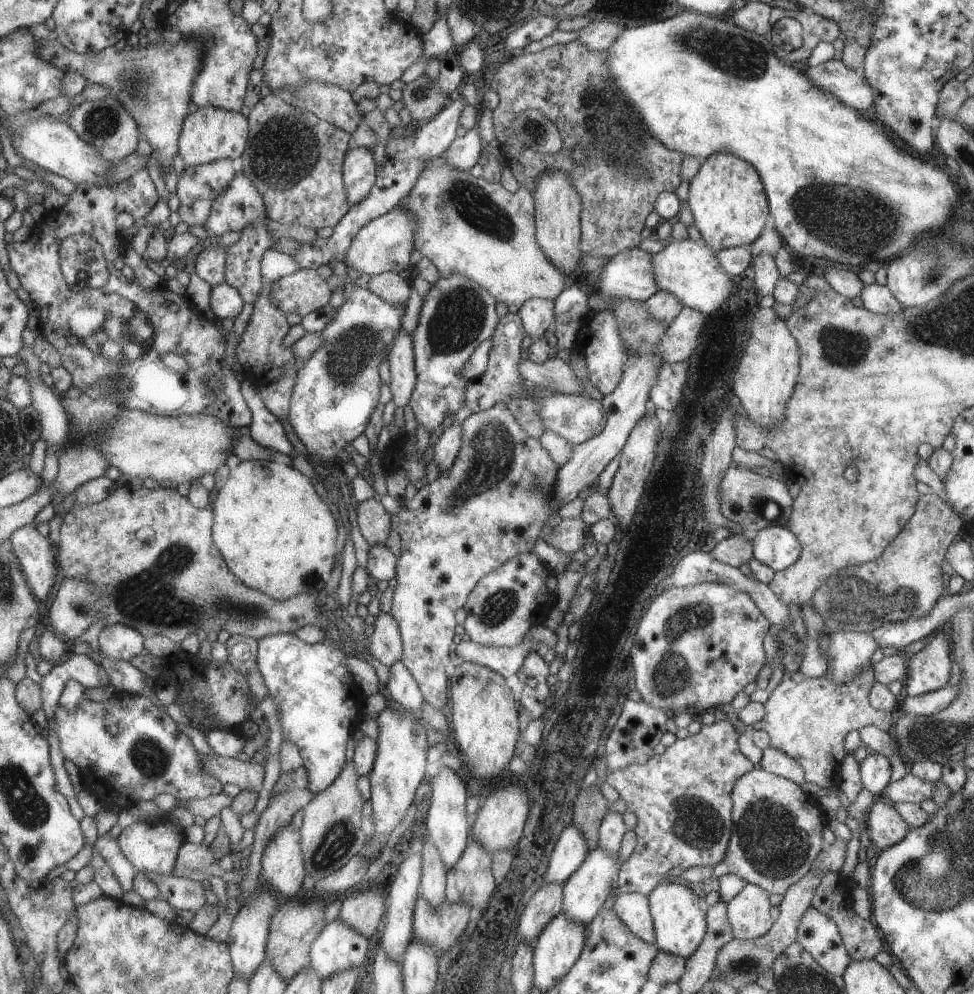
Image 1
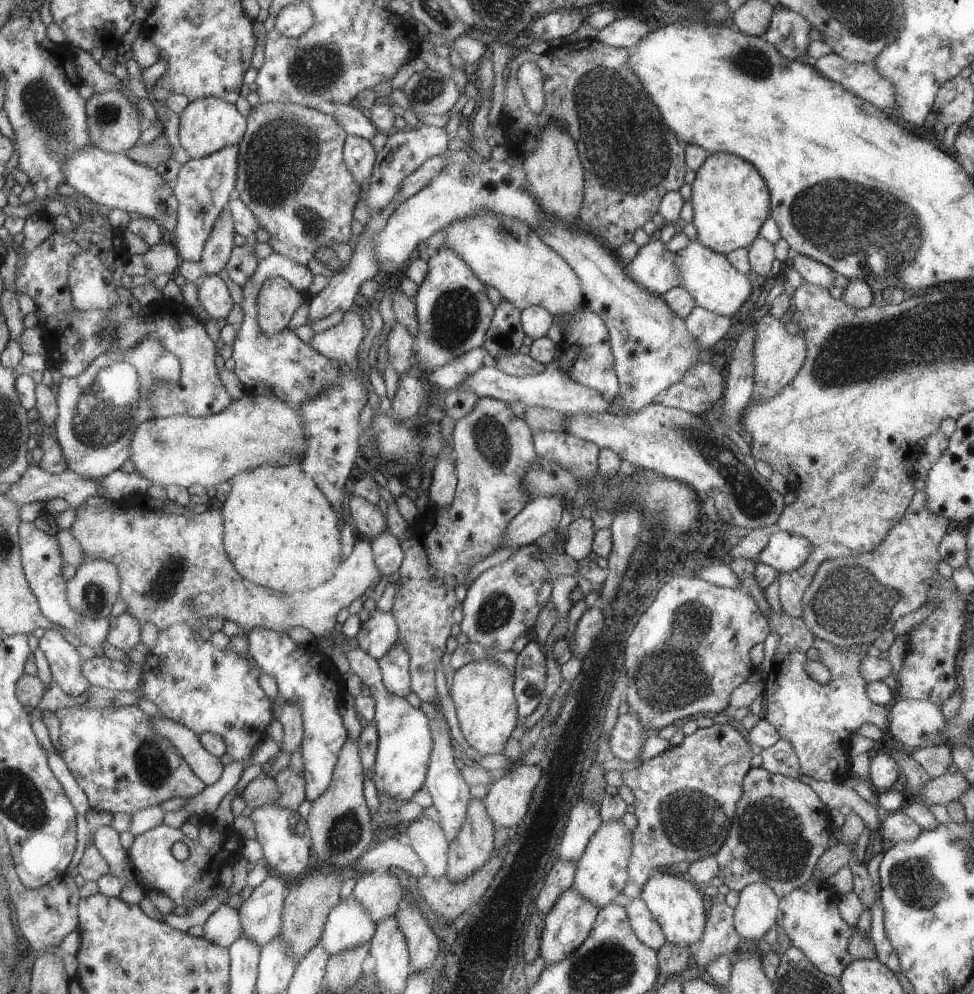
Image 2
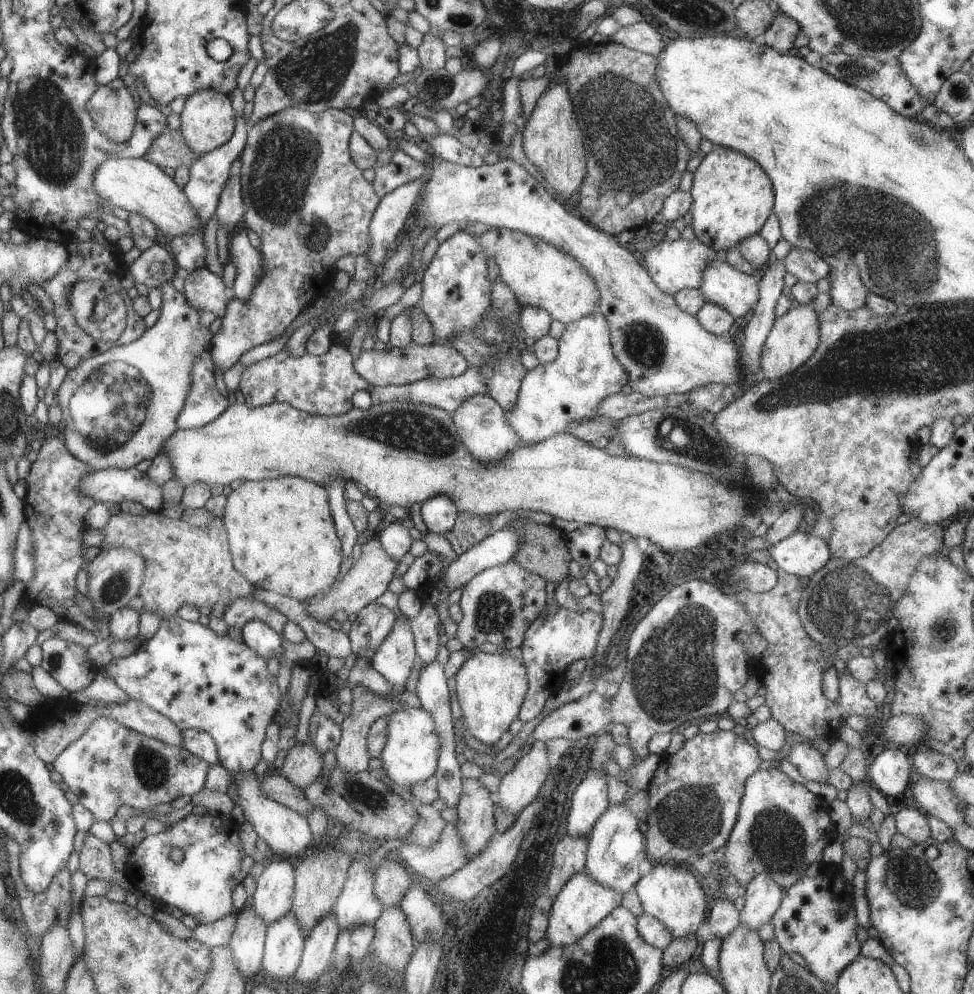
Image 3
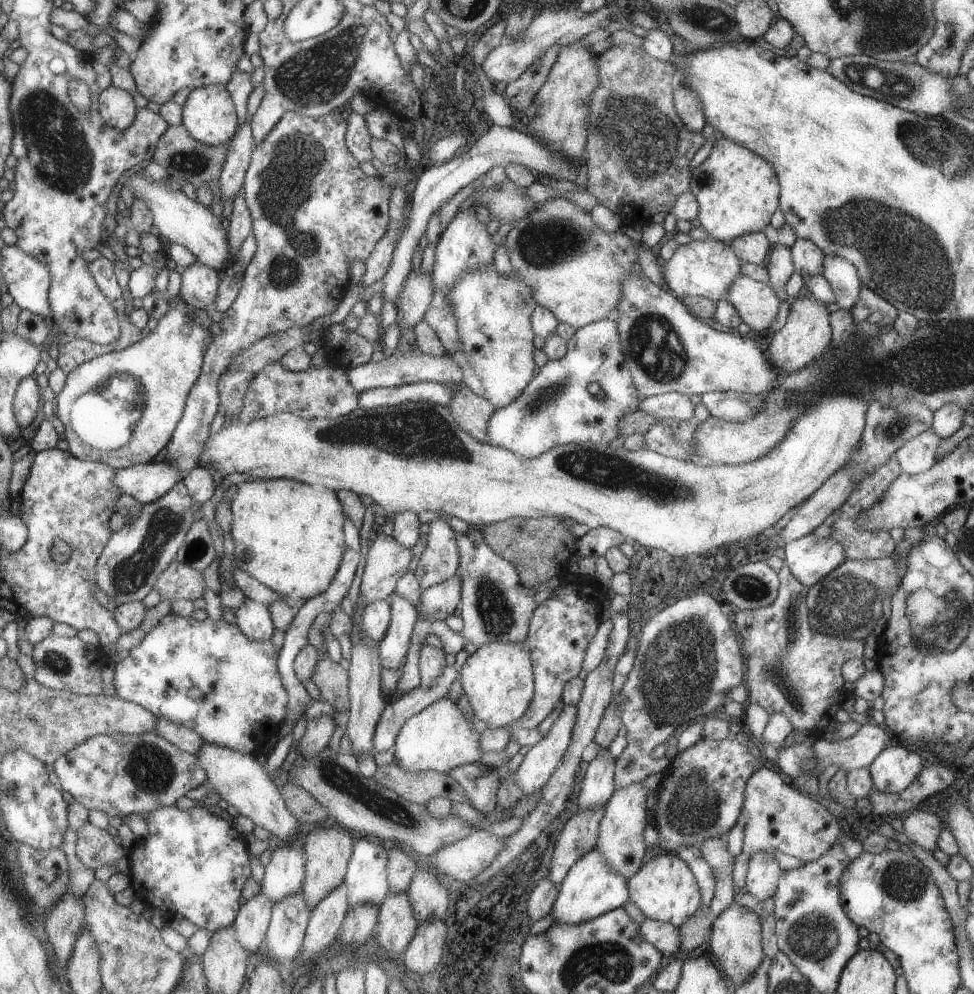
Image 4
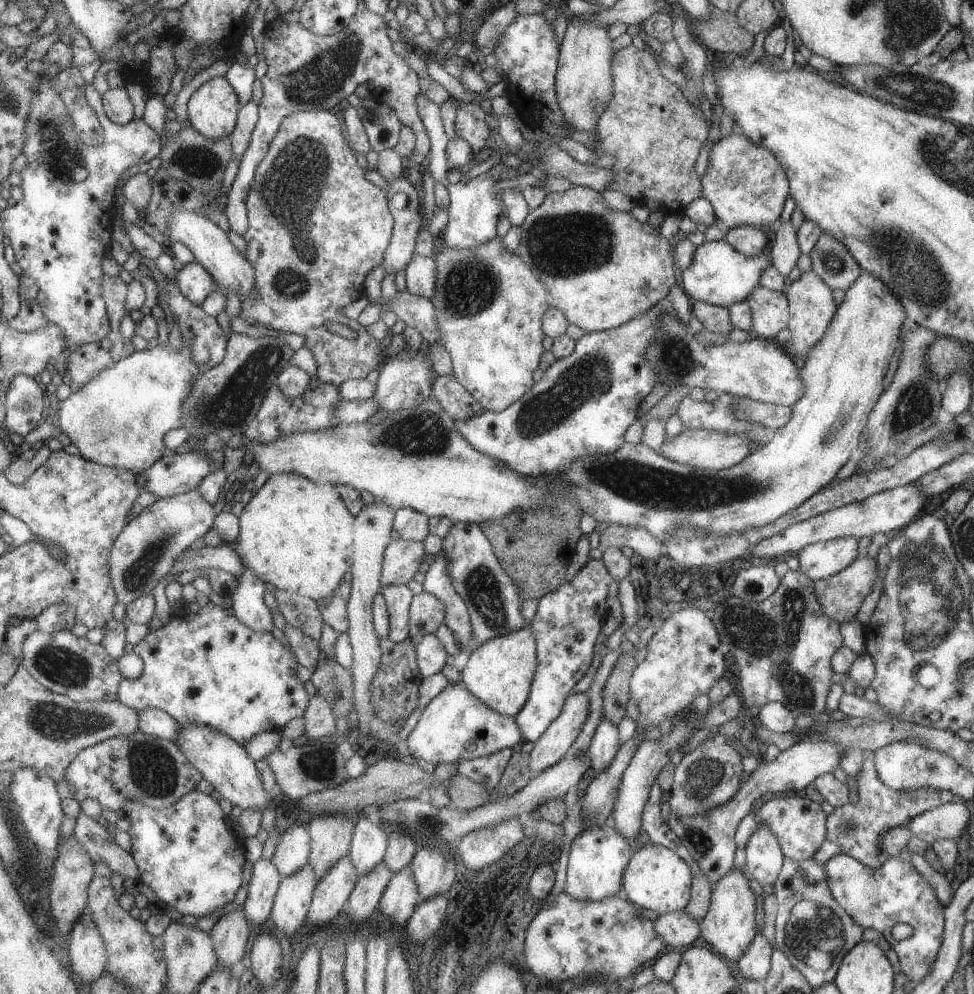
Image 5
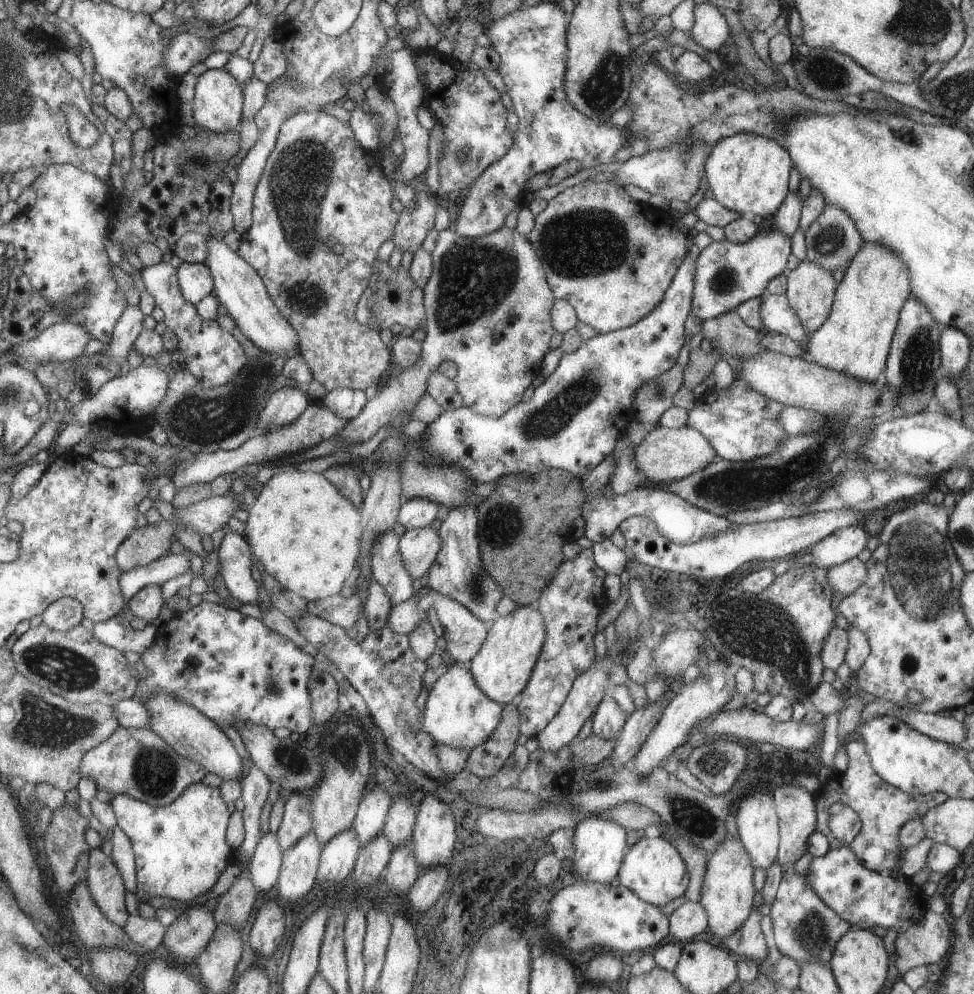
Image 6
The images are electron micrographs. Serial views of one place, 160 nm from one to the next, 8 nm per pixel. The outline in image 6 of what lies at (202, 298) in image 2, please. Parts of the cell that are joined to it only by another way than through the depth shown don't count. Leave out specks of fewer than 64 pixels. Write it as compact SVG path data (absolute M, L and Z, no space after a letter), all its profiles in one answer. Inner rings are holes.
M182 263L176 269L176 280L182 298L190 304L212 294L211 274L203 263Z

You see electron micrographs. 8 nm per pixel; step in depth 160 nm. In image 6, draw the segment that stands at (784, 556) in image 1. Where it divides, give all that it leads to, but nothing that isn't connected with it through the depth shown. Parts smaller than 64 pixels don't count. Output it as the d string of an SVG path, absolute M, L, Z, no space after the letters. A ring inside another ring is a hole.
M847 526L835 530L811 547L811 566L827 570L831 566L843 564L857 557L866 548L869 538L864 526Z

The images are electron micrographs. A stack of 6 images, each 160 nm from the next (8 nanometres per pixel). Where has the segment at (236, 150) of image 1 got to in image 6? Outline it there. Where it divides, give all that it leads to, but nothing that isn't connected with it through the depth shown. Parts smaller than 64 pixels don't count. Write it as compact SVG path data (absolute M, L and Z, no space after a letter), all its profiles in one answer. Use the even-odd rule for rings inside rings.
M223 69L203 72L195 84L195 93L191 101L194 123L213 134L223 134L238 129L243 105L242 86Z

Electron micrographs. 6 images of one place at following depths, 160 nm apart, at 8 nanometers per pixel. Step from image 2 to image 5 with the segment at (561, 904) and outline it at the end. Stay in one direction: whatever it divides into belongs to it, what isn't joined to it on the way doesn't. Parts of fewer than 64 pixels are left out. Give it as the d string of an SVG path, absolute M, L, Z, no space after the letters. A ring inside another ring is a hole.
M604 823L583 829L571 842L569 846L569 861L567 866L567 878L564 893L574 897L577 901L600 901L604 897L615 895L622 889L622 873L632 855L630 844L620 833L614 831L612 824Z

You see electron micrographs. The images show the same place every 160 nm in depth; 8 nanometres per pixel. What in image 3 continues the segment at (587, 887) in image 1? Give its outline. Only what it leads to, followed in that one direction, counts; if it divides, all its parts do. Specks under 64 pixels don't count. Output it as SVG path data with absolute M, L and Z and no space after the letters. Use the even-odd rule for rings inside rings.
M609 803L593 823L588 836L584 869L594 881L623 894L640 879L639 862L646 858L644 834L637 827L637 818L621 803Z

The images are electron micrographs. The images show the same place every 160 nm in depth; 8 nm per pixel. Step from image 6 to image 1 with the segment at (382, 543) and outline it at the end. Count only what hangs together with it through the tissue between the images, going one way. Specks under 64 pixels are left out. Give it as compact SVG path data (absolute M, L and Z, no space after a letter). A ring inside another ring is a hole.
M400 659L388 666L388 678L384 685L390 698L398 702L402 709L419 713L422 694Z

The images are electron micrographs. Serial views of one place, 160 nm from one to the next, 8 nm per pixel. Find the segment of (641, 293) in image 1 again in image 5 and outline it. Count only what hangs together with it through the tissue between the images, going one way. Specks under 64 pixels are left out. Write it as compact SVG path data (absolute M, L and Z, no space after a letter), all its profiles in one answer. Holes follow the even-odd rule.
M721 239L706 242L695 248L690 264L683 271L678 271L678 286L693 301L707 302L712 306L728 309L733 304L745 301L747 294L759 285L759 278L765 268L771 266L767 254L759 252L755 256L745 256L734 250Z

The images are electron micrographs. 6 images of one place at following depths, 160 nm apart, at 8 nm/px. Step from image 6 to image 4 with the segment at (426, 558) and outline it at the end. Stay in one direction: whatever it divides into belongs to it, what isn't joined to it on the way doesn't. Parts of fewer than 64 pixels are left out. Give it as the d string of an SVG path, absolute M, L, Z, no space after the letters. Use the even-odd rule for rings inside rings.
M375 530L367 554L359 584L359 599L364 604L387 599L393 593L395 582L407 572L411 552L393 537Z

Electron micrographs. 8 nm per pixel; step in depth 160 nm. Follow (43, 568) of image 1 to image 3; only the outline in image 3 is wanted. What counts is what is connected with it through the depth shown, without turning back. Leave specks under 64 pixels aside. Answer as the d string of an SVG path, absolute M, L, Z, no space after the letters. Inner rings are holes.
M23 521L19 525L18 533L15 537L12 565L14 566L12 580L19 582L29 582L33 578L34 560L32 547L32 530Z

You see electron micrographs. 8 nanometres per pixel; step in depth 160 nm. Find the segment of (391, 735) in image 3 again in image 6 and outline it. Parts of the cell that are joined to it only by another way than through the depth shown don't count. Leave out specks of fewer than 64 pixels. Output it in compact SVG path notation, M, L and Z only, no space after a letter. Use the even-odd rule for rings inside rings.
M455 663L449 666L447 671L433 682L428 694L422 710L421 730L427 733L436 747L467 748L471 752L477 744L487 740L499 724L502 706L481 693L464 664Z

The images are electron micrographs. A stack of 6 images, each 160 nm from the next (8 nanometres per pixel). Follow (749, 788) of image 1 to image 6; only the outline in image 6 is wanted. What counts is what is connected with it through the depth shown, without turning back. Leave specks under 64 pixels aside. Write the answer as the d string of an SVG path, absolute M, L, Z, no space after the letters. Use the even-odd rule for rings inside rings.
M793 782L779 784L772 791L778 824L777 864L795 863L807 852L807 839L815 832L815 802L805 788Z

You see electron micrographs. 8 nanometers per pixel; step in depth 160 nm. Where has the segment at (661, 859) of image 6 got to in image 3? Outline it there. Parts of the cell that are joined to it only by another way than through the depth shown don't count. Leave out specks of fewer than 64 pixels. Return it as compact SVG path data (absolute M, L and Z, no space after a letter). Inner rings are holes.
M665 862L652 866L650 871L634 884L635 894L642 910L662 922L672 934L672 938L694 933L703 918L707 906L705 894L695 880L695 875L677 863Z

